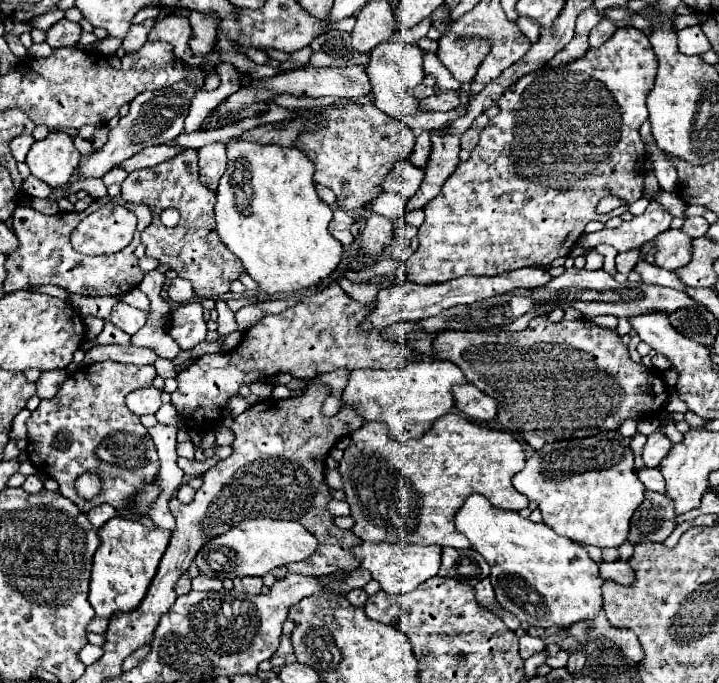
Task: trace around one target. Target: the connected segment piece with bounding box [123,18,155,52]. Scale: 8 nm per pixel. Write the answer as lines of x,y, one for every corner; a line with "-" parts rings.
149,18
149,20
145,20
145,22
137,24
137,26
131,26
129,32
127,32
127,36
123,38
123,48
127,52
139,50
147,42
147,34
153,28
153,24
155,24
155,18

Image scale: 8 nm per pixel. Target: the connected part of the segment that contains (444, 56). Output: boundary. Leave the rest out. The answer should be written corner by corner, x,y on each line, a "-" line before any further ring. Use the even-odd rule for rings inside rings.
445,32
439,40
439,60
461,84
471,82
483,58
487,56
491,44
481,36
459,36
455,32

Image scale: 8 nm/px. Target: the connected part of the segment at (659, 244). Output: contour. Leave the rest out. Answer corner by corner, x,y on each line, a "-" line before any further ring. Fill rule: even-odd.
669,230
655,238
655,264
665,270
677,270
691,262
691,236
681,230

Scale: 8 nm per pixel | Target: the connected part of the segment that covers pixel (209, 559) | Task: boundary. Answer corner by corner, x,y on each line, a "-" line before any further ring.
255,518
243,520
221,536
211,538
199,554
195,556
195,564
201,574
223,578
243,578
243,576
265,576
267,572
287,566
291,562
299,562
311,556
317,548
317,538
307,532
299,522
283,522
271,518

